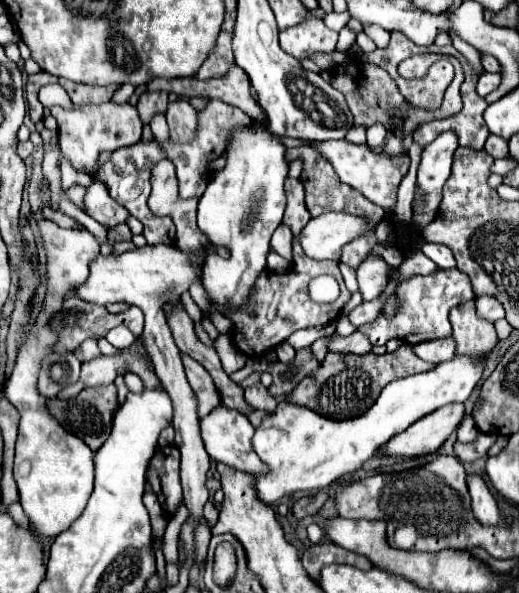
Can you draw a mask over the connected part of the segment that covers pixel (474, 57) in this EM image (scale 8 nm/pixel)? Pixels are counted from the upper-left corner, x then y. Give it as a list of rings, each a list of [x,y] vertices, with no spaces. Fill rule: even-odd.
[[[450,33],[450,39],[452,39],[452,45],[468,59],[468,63],[478,71],[478,73],[482,73],[482,65],[480,65],[480,53],[470,45],[470,43],[466,43],[466,41],[462,41],[460,37],[454,37],[454,33]]]

